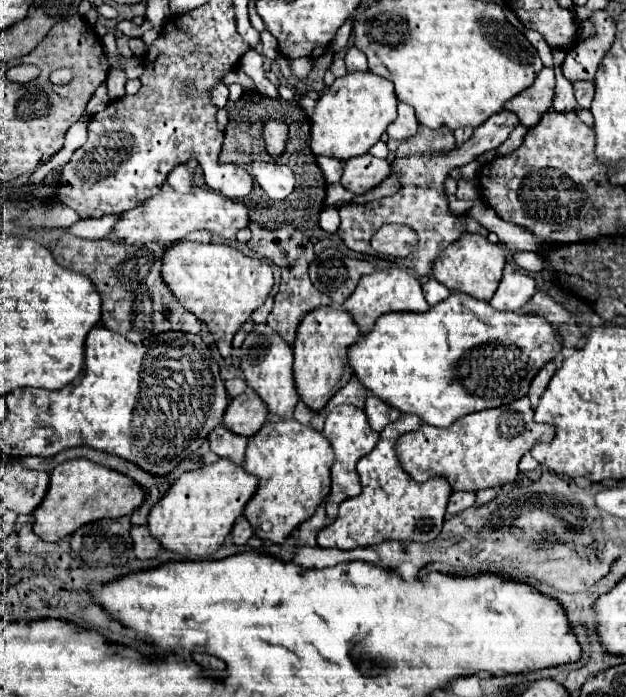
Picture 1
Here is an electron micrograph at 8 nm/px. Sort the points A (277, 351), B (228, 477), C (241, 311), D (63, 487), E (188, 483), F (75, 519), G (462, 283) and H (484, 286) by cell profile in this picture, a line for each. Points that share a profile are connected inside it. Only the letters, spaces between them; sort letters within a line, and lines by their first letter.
A
B E
C
D F
G H

